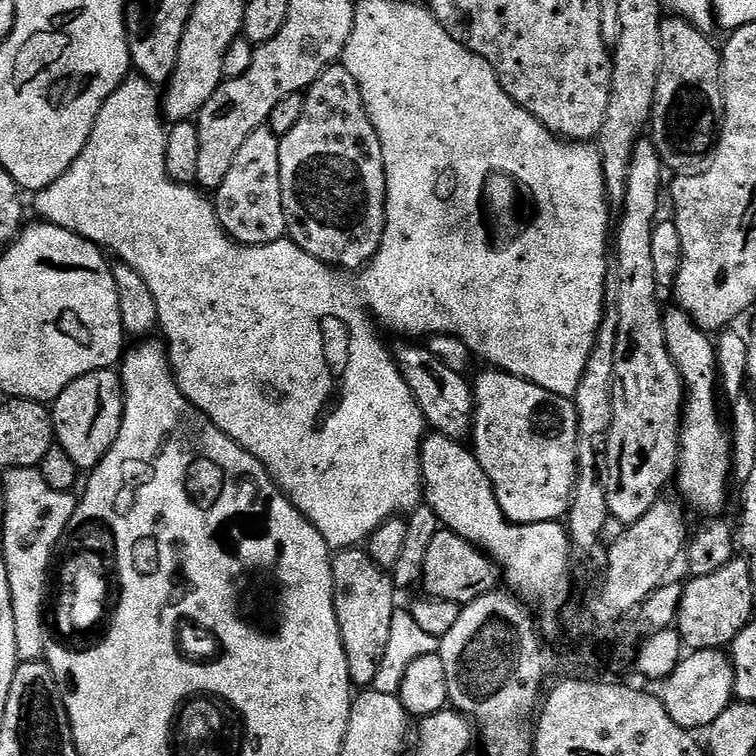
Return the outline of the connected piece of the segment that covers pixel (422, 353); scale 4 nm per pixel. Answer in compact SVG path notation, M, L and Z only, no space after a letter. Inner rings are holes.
M400 342L397 348L394 348L394 359L402 378L406 382L406 386L410 386L410 390L414 394L414 398L418 402L418 406L424 415L424 423L435 435L445 436L447 440L467 441L472 434L472 384L469 377L462 372L455 372L446 366L442 366L442 362L438 362L438 358L434 358L434 354L430 354L430 350L426 346L415 348L415 343Z

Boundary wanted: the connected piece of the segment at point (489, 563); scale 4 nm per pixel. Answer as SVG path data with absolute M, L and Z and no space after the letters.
M441 530L434 538L434 542L430 542L422 581L423 591L427 595L463 606L469 604L471 600L482 598L487 592L497 591L501 580L502 572L496 561L461 536Z

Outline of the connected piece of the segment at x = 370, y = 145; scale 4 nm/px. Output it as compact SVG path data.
M343 63L331 64L318 79L304 92L304 109L302 118L298 118L298 124L290 134L280 137L280 177L282 178L282 210L286 214L288 223L287 235L306 254L318 258L324 264L331 264L341 270L359 270L369 264L378 254L378 246L382 242L384 223L386 222L386 166L382 158L382 142L378 138L378 130L370 122L370 114L366 114L366 106L362 102L362 94L358 82L354 82L354 74L344 68Z

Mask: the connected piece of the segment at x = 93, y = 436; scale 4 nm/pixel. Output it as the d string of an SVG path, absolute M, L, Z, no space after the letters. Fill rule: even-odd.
M103 368L82 374L82 378L70 382L66 390L62 390L62 394L51 401L50 411L58 447L66 450L66 454L74 458L80 469L97 468L110 446L114 446L118 430L122 426L124 383L120 380L119 371Z

